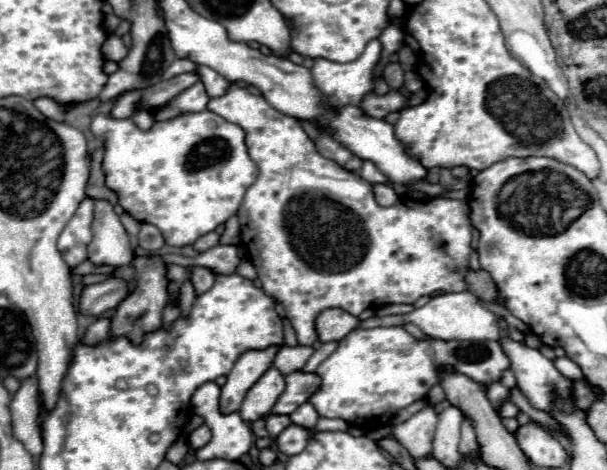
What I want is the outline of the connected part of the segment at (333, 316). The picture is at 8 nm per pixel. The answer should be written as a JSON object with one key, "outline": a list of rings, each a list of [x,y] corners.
{"outline":[[[325,309],[317,317],[317,333],[319,339],[325,341],[341,341],[349,331],[357,327],[359,319],[351,313],[345,313],[343,309]]]}

